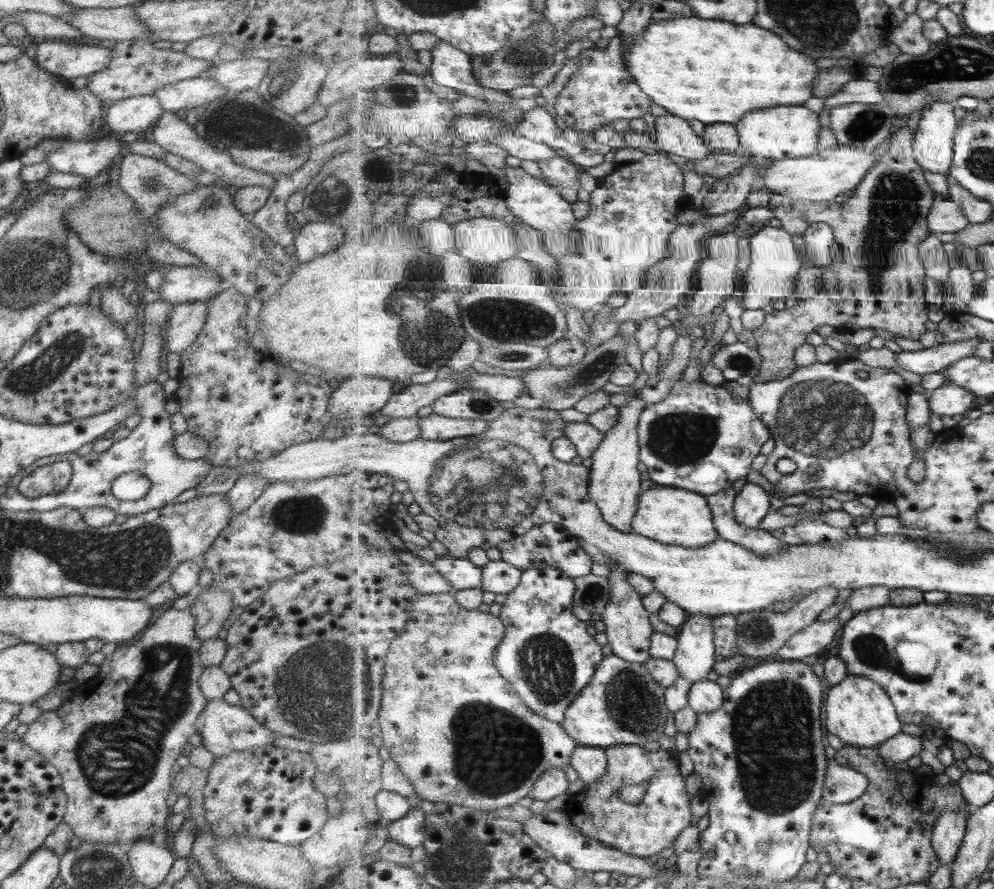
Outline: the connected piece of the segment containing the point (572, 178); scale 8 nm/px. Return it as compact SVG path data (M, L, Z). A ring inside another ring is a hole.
M568 157L551 158L551 160L536 161L541 171L541 179L549 185L561 190L564 188L579 189L579 170Z

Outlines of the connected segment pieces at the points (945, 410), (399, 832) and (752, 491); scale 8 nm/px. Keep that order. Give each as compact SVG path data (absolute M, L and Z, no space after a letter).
M942 384L928 395L930 409L939 417L966 416L973 409L975 400L974 394L956 384Z
M419 806L413 807L400 821L393 821L389 827L390 840L417 848L426 837L425 815Z
M747 482L736 496L734 509L737 520L743 526L760 528L763 518L772 511L771 495L763 486Z

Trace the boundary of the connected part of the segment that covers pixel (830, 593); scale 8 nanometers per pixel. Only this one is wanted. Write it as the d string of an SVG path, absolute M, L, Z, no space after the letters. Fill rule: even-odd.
M826 586L812 592L809 596L801 599L797 606L785 614L777 614L771 610L755 610L754 612L747 612L739 614L737 618L737 647L741 649L741 655L756 658L770 658L777 657L781 648L801 630L813 625L819 618L819 614L826 608L833 605L835 598L837 598L837 590L834 586Z

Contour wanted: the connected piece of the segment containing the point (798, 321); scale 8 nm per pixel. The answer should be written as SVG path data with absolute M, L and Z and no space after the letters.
M903 128L899 131L896 131L892 136L892 140L890 141L889 150L886 153L882 153L879 155L879 162L877 162L877 166L873 167L869 170L867 176L863 182L853 191L853 198L848 199L843 206L836 204L834 201L809 201L809 200L797 200L791 199L791 196L782 196L771 193L767 188L761 188L755 192L753 192L747 201L748 208L759 208L764 207L775 215L782 223L782 228L785 229L788 233L803 235L807 232L807 229L812 224L817 224L820 222L824 222L830 224L834 228L835 233L835 242L833 243L832 259L833 264L830 266L823 267L823 288L825 288L825 298L809 298L809 300L801 300L801 304L797 306L797 308L787 307L787 309L782 310L772 310L766 316L765 322L757 328L757 330L752 331L756 342L758 343L758 351L762 354L764 358L764 363L762 364L761 374L753 380L753 382L762 383L769 382L777 379L784 379L788 376L791 376L797 369L797 363L795 362L795 353L797 348L802 344L807 342L807 336L811 334L811 332L815 332L819 326L823 326L823 324L828 324L835 328L835 330L839 333L853 332L859 329L877 329L887 330L891 332L895 336L911 338L913 340L920 340L921 336L925 334L927 330L927 326L925 326L925 322L929 320L929 314L927 314L928 304L925 302L925 276L927 276L925 271L924 262L920 257L920 242L925 240L930 234L930 228L928 225L928 217L931 214L931 210L933 206L935 206L935 192L930 187L930 184L927 183L926 177L922 174L923 168L917 163L916 156L914 155L914 144L916 141L916 132L910 132L908 128Z

